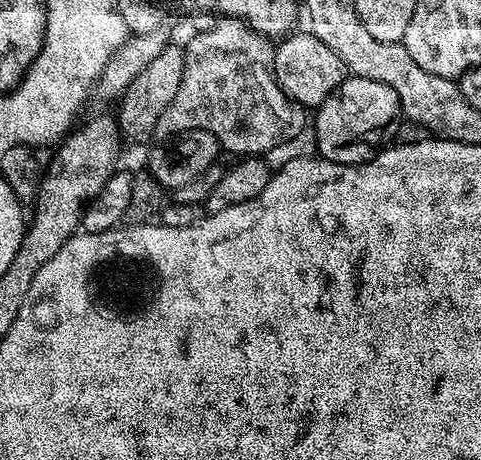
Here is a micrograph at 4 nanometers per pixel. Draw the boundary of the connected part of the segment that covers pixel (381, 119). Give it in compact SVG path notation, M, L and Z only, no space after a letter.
M348 76L314 111L315 150L318 157L330 162L360 166L379 155L379 151L398 135L402 118L397 92L393 92L389 84Z

